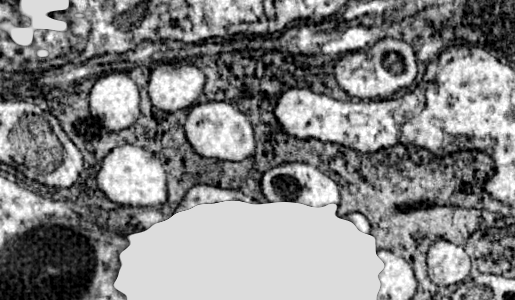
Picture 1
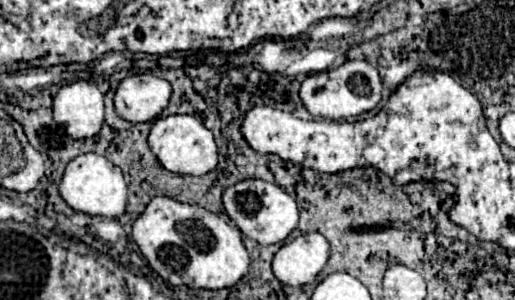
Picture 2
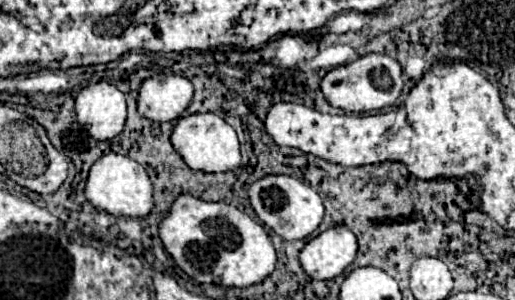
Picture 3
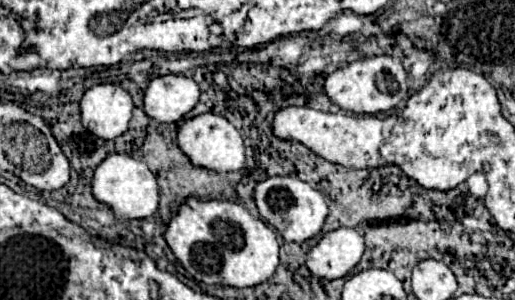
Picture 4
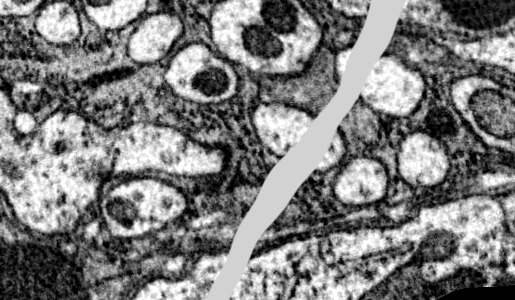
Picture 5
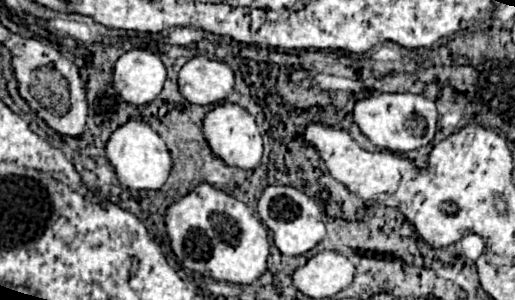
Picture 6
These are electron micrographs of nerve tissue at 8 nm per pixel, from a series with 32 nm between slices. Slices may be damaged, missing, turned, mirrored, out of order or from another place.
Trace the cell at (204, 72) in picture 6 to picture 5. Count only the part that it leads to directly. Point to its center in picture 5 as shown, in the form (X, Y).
(364, 181)

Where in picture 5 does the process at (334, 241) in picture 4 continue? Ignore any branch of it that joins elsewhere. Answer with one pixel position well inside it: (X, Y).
(154, 36)

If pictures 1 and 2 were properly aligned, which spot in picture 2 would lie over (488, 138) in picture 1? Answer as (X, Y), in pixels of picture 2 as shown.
(448, 164)

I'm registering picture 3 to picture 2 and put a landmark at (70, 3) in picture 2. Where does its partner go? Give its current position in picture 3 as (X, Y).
(87, 4)

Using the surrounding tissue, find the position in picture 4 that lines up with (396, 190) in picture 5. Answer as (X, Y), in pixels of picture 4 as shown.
(140, 85)

